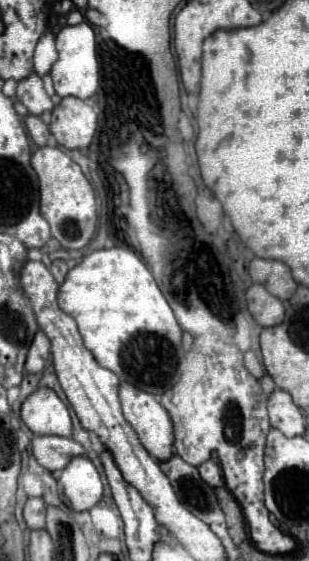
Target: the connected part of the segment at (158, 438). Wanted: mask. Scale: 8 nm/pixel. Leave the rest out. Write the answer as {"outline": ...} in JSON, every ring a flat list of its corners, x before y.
{"outline":[[120,382,120,402,124,418,136,430,144,448,158,460,172,456,172,422,162,404,150,394,128,382]]}

